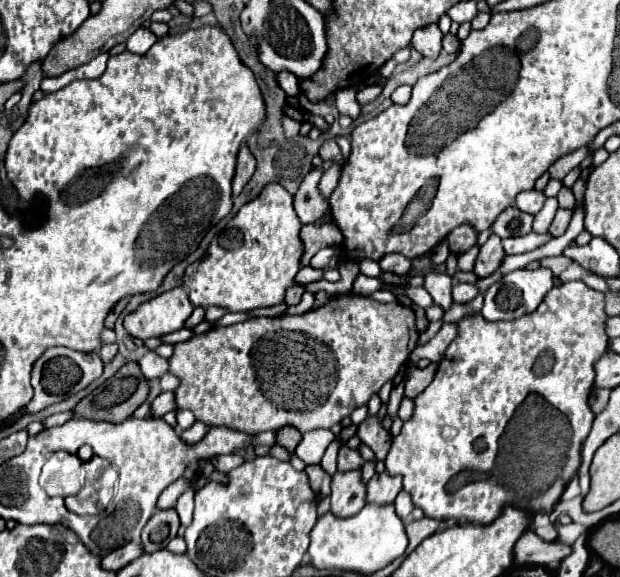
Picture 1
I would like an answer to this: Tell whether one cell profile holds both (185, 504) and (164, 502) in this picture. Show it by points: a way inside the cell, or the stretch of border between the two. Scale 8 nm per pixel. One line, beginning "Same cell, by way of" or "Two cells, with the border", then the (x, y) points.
Two cells, with the border (175, 507), (178, 498), (187, 489), (192, 488)

